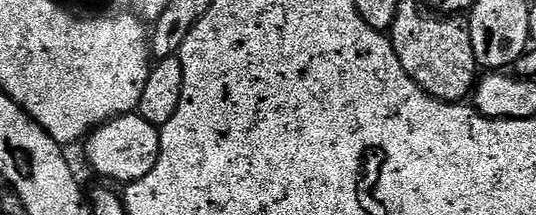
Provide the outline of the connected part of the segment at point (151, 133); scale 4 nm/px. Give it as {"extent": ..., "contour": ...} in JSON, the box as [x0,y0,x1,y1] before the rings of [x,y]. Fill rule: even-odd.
{"extent":[82,112,160,184],"contour":[[[139,112],[123,114],[97,126],[88,135],[82,149],[94,173],[101,174],[112,182],[120,182],[119,184],[137,182],[150,172],[150,168],[154,168],[154,164],[158,164],[160,132],[158,127],[150,124]]]}

